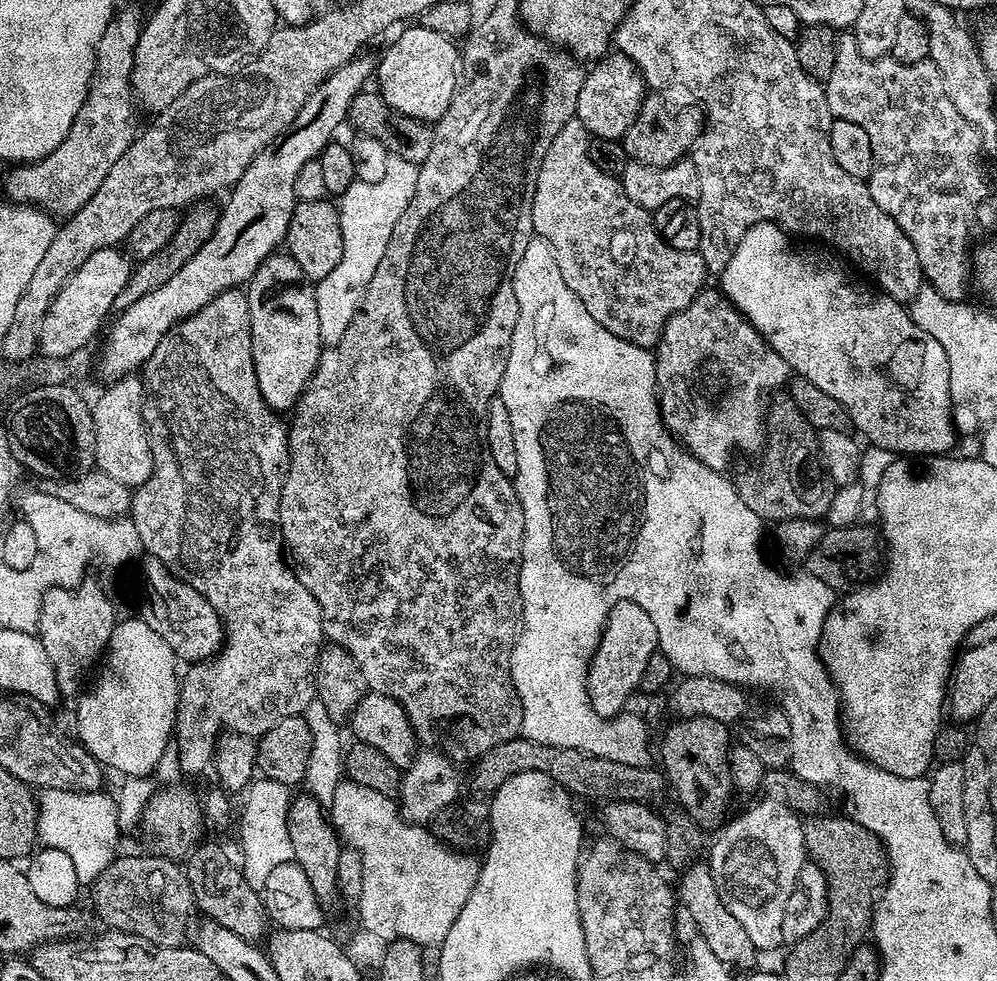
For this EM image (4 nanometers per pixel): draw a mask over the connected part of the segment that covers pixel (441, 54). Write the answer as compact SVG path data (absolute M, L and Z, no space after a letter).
M423 26L415 27L406 29L385 50L384 57L379 57L378 67L374 76L377 81L380 79L380 85L378 85L380 95L384 97L384 101L394 110L398 110L415 120L435 122L442 118L442 114L446 114L446 106L450 106L450 102L456 93L460 52L458 51L457 45L456 48L452 45L455 44L453 37L443 36Z

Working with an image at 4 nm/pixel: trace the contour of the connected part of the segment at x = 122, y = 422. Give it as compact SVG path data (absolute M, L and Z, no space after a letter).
M129 374L109 384L112 385L91 405L96 468L122 482L122 486L135 490L152 476L148 427L144 421L144 381L139 375Z

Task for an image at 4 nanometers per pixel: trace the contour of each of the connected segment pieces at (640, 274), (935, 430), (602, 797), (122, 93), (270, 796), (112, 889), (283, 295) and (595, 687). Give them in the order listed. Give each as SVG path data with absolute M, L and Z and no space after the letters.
M575 118L566 122L561 139L550 142L550 150L546 150L542 158L534 186L530 228L550 246L550 250L554 250L554 262L558 262L558 270L562 270L562 279L570 290L574 290L582 306L590 310L590 318L594 318L598 326L606 326L610 334L651 349L660 340L666 321L704 291L704 279L709 279L710 273L699 251L674 250L674 246L662 239L649 209L638 206L638 202L630 202L619 179L603 172L592 161L588 143L590 137L586 126Z
M763 220L760 224L750 226L746 234L738 242L734 254L730 254L730 260L726 266L718 273L719 291L724 293L739 312L753 324L762 334L762 338L771 348L778 350L782 358L787 362L789 369L799 379L814 382L818 390L830 394L834 402L838 402L846 410L846 414L852 419L852 428L861 437L865 436L869 445L876 445L885 448L895 454L903 454L908 458L919 458L922 456L942 456L953 451L956 444L955 453L959 459L976 460L981 457L981 439L977 435L966 435L961 433L958 436L956 425L952 423L952 403L950 402L950 362L946 362L946 350L937 342L931 334L926 334L922 326L918 326L912 320L911 311L905 305L899 304L894 298L881 294L875 287L864 284L848 284L848 272L844 269L845 261L839 255L828 252L815 252L812 248L792 248L789 233L785 232L778 224L773 224L770 220Z
M523 734L516 736L510 742L502 742L486 754L482 754L479 760L471 765L472 768L472 792L476 794L491 794L497 792L514 774L526 774L527 772L541 772L554 782L562 785L573 797L585 796L588 800L600 800L599 802L611 802L613 800L638 800L652 802L652 799L666 788L666 777L663 771L649 766L625 766L623 762L610 762L610 758L598 758L578 750L566 750L558 746L542 746L533 740L527 740Z
M121 7L106 26L102 42L98 42L94 70L82 110L74 118L70 134L50 154L31 164L9 167L3 195L13 204L30 204L53 218L73 216L102 186L102 178L110 174L110 166L126 154L138 135L138 105L132 94L132 56L140 37L142 15L136 8Z
M263 778L253 779L243 797L244 809L240 812L240 846L244 850L242 871L246 882L257 890L266 886L266 878L277 866L293 863L288 829L289 785Z
M163 854L117 855L116 859L110 862L110 866L102 870L102 874L90 888L98 920L100 915L101 922L109 924L109 929L135 936L148 946L181 947L185 943L184 935L187 932L189 935L190 925L193 923L192 912L197 911L197 906L190 890L187 871L176 864L179 863L175 859Z
M287 254L267 256L246 285L250 306L250 334L258 390L277 414L291 413L320 361L318 302L313 281Z
M617 600L608 611L600 642L588 662L588 697L592 708L605 718L619 716L625 711L628 699L637 695L642 670L650 662L650 654L658 650L658 630L650 619L650 614L637 603Z

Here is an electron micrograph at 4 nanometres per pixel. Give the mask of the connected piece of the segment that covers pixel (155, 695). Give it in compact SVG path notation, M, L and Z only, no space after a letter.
M121 619L112 629L112 637L108 639L108 646L104 649L102 663L99 665L100 673L98 668L92 689L88 693L85 691L75 701L75 735L84 749L105 769L113 768L124 776L144 776L147 772L155 770L156 763L164 760L164 751L170 746L174 736L176 704L180 700L181 677L178 672L176 676L176 667L178 661L170 646L166 646L166 641L154 634L154 630L150 630L144 620Z

